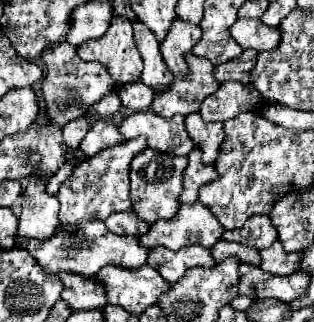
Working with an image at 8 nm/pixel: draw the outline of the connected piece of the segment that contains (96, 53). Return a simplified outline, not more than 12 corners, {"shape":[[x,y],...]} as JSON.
{"shape":[[112,17],[100,39],[78,47],[106,65],[114,83],[138,81],[142,59],[132,23]]}

